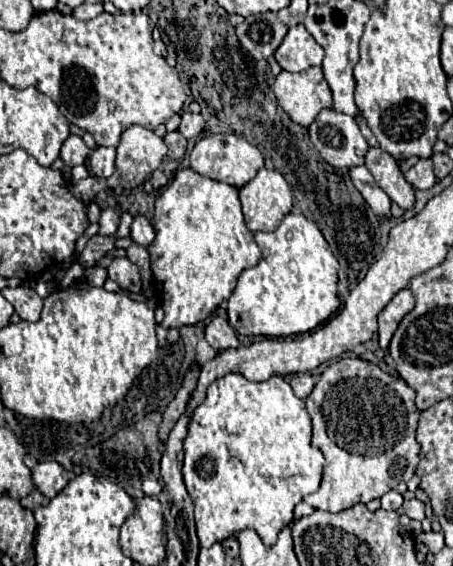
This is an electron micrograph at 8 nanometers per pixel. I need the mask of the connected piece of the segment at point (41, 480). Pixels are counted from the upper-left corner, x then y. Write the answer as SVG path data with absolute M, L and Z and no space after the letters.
M45 461L33 469L33 483L45 497L53 499L69 483L69 473L57 461Z

